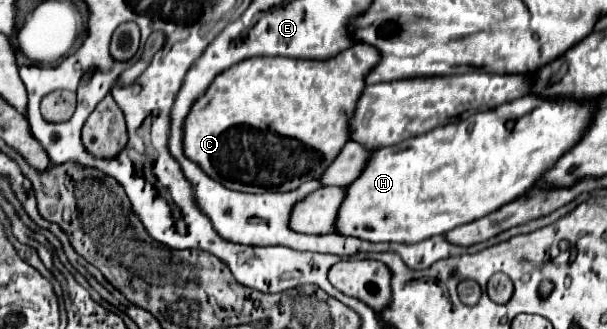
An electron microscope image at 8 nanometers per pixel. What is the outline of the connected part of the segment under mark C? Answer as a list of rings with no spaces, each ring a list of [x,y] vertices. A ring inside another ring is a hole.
[[[357,43],[337,57],[323,61],[303,61],[285,57],[245,59],[211,83],[185,119],[185,155],[225,187],[243,193],[293,191],[309,179],[321,179],[325,167],[333,163],[337,151],[349,141],[349,119],[357,99],[365,89],[365,75],[377,65],[377,47]]]

